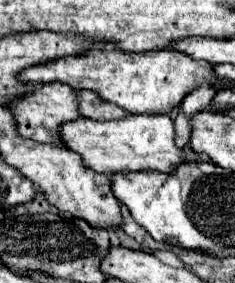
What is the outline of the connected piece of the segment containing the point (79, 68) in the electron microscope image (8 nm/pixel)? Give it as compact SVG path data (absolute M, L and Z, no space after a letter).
M114 47L92 49L86 55L68 55L50 63L40 63L18 73L22 83L64 83L72 89L94 91L102 101L116 103L128 113L168 113L206 79L214 77L210 63L196 61L184 53L162 49L148 53L124 53Z

